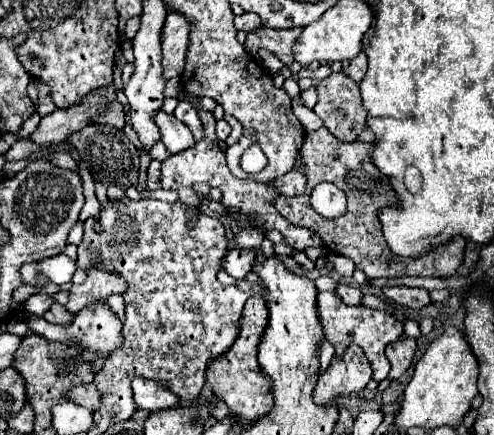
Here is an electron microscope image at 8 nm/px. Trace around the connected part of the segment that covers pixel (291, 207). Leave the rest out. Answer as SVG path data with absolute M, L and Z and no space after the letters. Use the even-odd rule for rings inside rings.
M320 127L318 131L306 133L304 145L300 149L302 161L306 165L306 177L308 177L306 191L300 197L278 197L274 201L276 209L290 223L296 223L300 227L310 225L310 229L314 229L320 235L324 247L330 253L350 257L354 261L356 269L364 271L368 275L368 279L402 277L402 275L440 277L442 279L442 277L454 275L456 269L462 263L462 257L464 257L466 239L462 235L456 235L454 239L432 247L428 253L424 253L420 257L398 259L386 247L386 239L382 235L382 225L380 225L380 219L378 219L378 211L384 209L386 205L392 205L392 207L398 205L400 199L398 199L398 193L390 185L390 177L382 177L380 169L372 163L372 151L374 151L374 143L362 143L362 141L342 143L324 127ZM322 181L334 183L348 197L348 211L338 219L326 219L310 207L310 193Z

